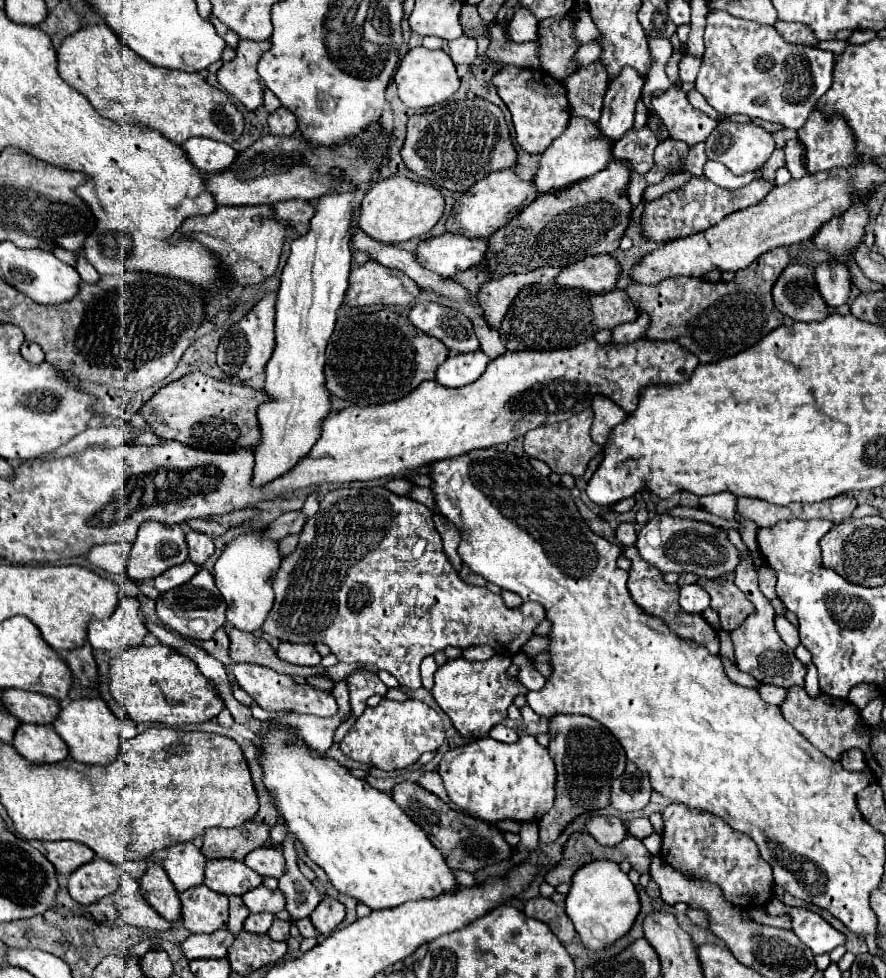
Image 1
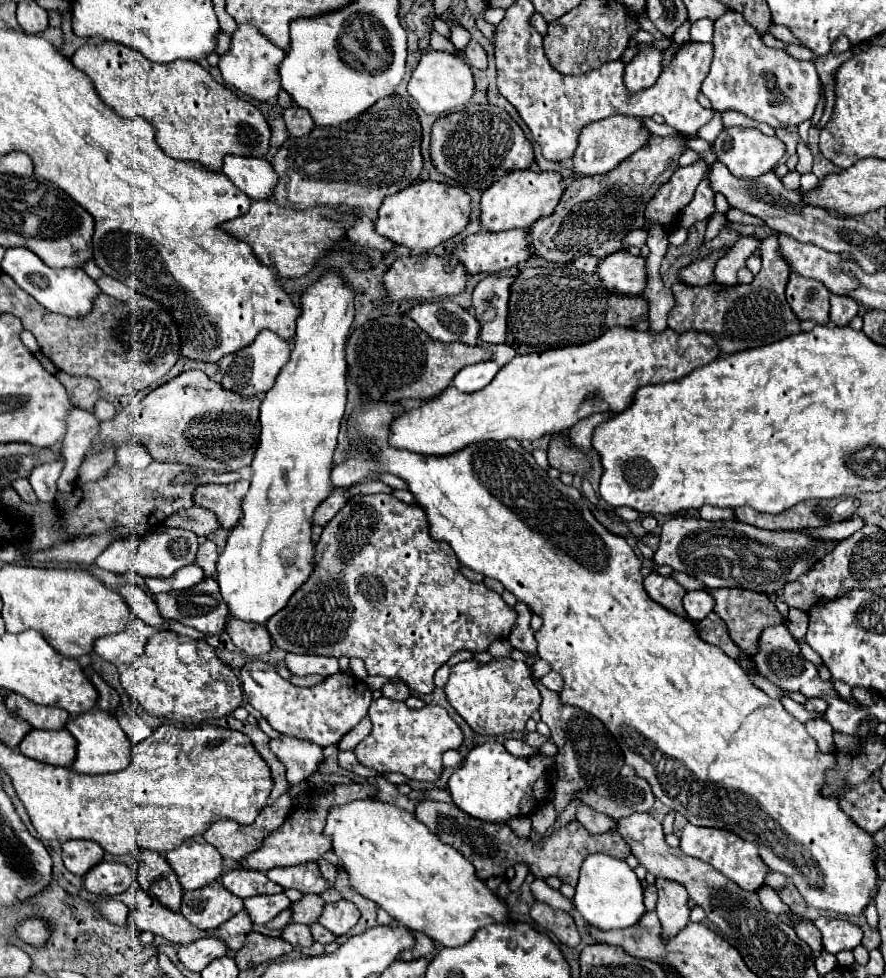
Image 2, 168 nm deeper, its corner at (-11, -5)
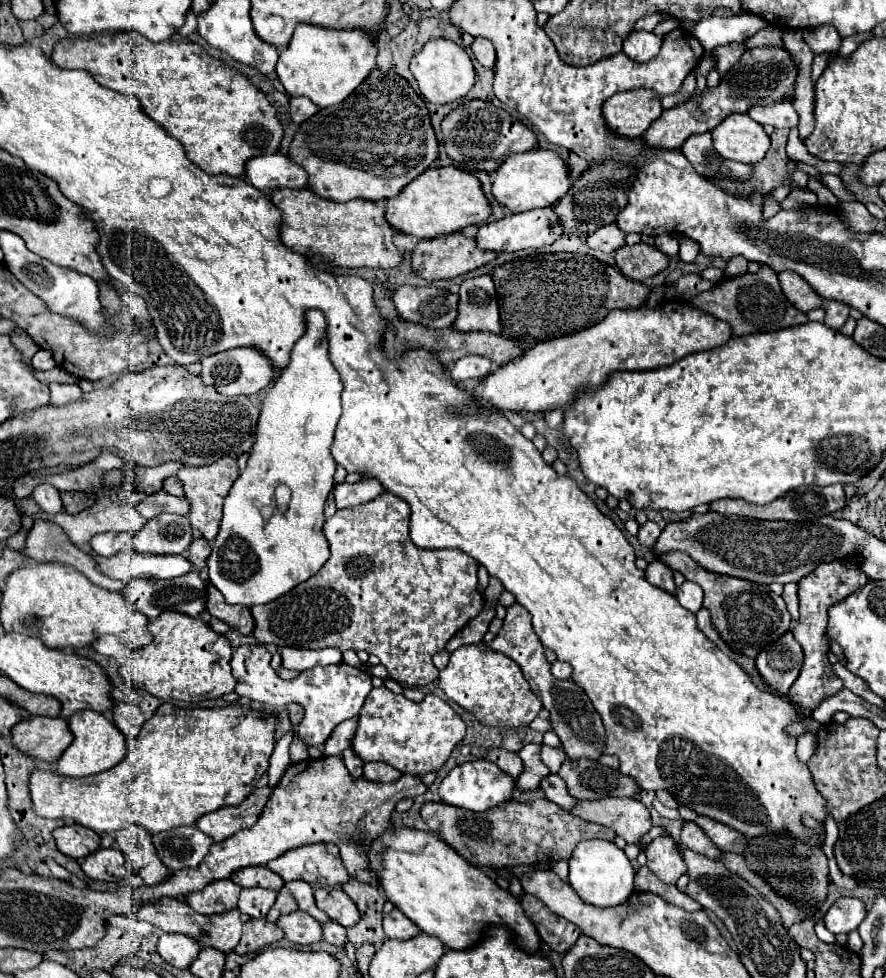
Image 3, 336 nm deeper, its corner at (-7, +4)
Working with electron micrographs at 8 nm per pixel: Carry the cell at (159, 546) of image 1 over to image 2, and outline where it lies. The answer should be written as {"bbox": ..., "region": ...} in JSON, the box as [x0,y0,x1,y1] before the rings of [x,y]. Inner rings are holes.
{"bbox":[129,525,199,577],"region":[[[159,525],[143,537],[129,569],[141,577],[169,577],[177,569],[195,563],[199,537],[185,529]]]}

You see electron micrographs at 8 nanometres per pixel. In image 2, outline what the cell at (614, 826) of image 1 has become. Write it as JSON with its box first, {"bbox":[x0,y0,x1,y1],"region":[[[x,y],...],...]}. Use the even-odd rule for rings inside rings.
{"bbox":[577,807,615,833],"region":[[[577,807],[577,821],[589,831],[589,833],[607,833],[615,829],[615,821],[603,813],[595,813],[591,807]]]}

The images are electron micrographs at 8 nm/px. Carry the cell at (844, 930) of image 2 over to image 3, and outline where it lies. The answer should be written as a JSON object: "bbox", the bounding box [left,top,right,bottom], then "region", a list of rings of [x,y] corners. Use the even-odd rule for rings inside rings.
{"bbox":[823,898,867,934],"region":[[[839,898],[823,916],[825,928],[833,934],[849,934],[863,922],[867,910],[857,898]]]}

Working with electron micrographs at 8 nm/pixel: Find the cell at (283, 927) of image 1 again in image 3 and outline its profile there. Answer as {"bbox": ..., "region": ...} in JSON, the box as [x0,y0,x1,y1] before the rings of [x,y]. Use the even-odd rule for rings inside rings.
{"bbox":[277,910,321,946],"region":[[[299,910],[293,914],[281,916],[277,920],[277,926],[285,932],[285,938],[289,942],[295,942],[301,946],[321,940],[321,924],[315,918],[311,918],[309,914],[299,912]]]}

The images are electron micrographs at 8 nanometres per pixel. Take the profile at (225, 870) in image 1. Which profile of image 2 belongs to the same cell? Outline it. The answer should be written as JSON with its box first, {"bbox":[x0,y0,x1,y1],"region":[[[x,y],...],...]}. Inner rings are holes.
{"bbox":[223,869,283,899],"region":[[[231,869],[223,875],[223,885],[237,897],[247,899],[253,895],[275,895],[281,893],[283,887],[269,881],[265,873],[251,869]]]}

